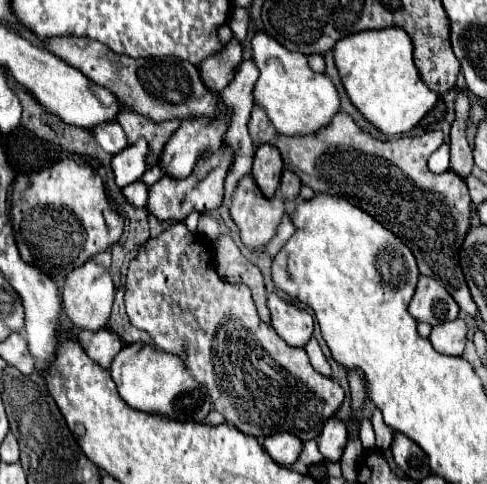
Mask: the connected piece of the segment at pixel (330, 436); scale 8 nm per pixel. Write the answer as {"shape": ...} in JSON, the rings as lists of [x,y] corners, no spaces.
{"shape":[[[329,418],[319,438],[319,450],[325,456],[325,460],[339,462],[345,452],[347,440],[349,440],[349,432],[345,422],[339,418]]]}

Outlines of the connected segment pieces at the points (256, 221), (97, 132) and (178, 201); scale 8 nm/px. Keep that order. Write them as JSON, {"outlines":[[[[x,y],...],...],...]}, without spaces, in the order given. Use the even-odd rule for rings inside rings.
{"outlines":[[[[245,176],[239,182],[239,186],[237,186],[235,194],[233,194],[233,200],[229,204],[229,212],[231,212],[233,222],[239,226],[241,242],[249,250],[265,250],[267,240],[271,240],[277,234],[277,226],[281,224],[281,218],[285,214],[283,212],[283,200],[281,200],[281,196],[275,196],[273,200],[265,198],[263,192],[257,188],[257,184],[253,182],[251,176]]],[[[105,122],[105,124],[93,126],[91,136],[107,154],[121,152],[127,146],[125,132],[121,130],[121,126],[117,122]]],[[[221,148],[215,154],[209,154],[201,164],[197,164],[195,172],[185,180],[173,180],[169,176],[163,176],[159,182],[155,182],[149,188],[149,200],[147,200],[147,212],[149,216],[155,216],[159,222],[183,222],[191,212],[211,212],[223,202],[223,182],[225,174],[229,170],[231,154]]]]}

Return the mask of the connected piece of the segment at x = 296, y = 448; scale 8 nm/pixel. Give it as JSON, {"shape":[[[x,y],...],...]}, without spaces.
{"shape":[[[277,434],[277,436],[265,438],[265,450],[267,450],[267,454],[277,464],[287,466],[287,468],[291,468],[299,460],[301,448],[303,448],[303,442],[297,440],[295,436],[289,436],[289,434]]]}

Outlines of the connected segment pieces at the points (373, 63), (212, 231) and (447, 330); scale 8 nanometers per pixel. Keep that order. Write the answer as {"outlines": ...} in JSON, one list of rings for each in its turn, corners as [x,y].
{"outlines":[[[[401,28],[367,30],[345,36],[335,44],[333,58],[351,104],[385,136],[409,132],[437,102],[437,94],[429,90],[417,74],[411,38]]],[[[203,214],[201,220],[199,220],[197,232],[199,232],[199,236],[203,236],[207,240],[215,240],[219,236],[219,222],[217,222],[217,218],[213,218],[209,214]]],[[[457,318],[453,322],[439,324],[431,330],[431,344],[437,352],[449,354],[449,356],[461,356],[465,350],[465,338],[467,338],[467,322]]]]}

